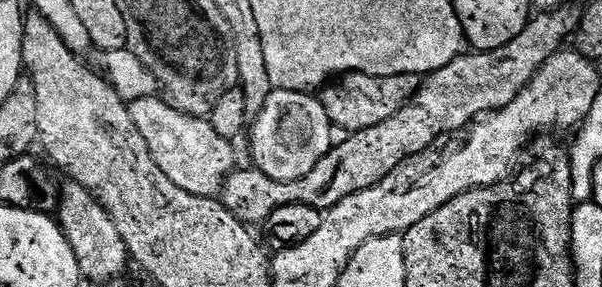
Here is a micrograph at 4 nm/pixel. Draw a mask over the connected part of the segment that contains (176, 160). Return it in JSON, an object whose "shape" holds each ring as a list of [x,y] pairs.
{"shape":[[[160,96],[144,97],[132,102],[129,114],[135,127],[139,127],[139,135],[143,135],[159,171],[163,171],[163,175],[167,175],[175,187],[183,187],[183,191],[196,197],[216,198],[220,194],[225,181],[232,176],[238,164],[233,154],[234,142],[230,138],[219,135],[219,131],[215,131],[206,118],[181,113]]]}

